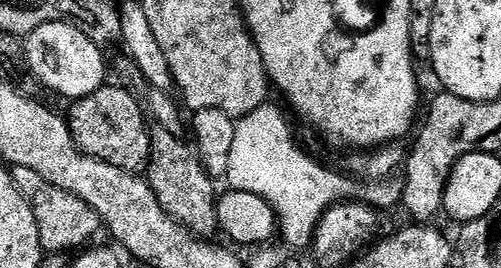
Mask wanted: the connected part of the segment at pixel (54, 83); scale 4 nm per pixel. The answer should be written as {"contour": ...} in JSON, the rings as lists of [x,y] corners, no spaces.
{"contour":[[[67,21],[43,23],[43,27],[24,38],[23,44],[28,72],[33,72],[51,92],[61,97],[86,97],[106,84],[102,46],[96,45],[79,25],[70,25]]]}

